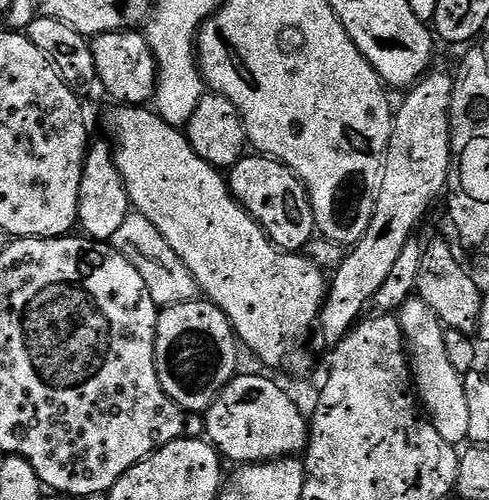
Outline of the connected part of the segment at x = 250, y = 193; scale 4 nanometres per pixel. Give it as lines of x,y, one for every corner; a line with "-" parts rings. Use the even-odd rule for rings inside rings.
247,154
229,169
228,183
234,199
283,252
301,253
315,239
316,225
310,195
306,193
300,177
286,164
269,156

